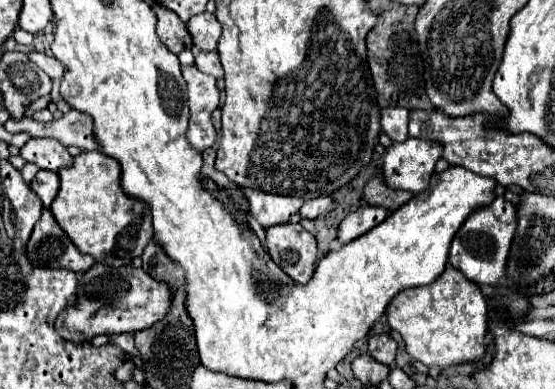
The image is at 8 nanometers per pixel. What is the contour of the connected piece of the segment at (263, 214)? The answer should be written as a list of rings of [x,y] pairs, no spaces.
[[[247,189],[247,199],[249,199],[249,211],[251,215],[267,229],[273,225],[287,223],[293,213],[299,211],[303,205],[301,199],[295,197],[283,197],[283,195],[273,195],[273,193],[263,193],[255,189]]]

